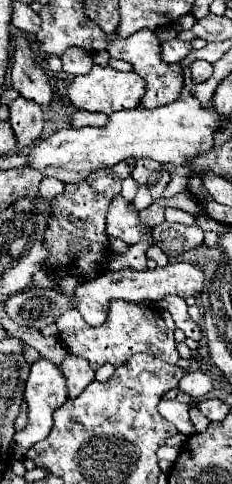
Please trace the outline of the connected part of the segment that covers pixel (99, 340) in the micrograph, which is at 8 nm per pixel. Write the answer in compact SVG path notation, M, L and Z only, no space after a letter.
M114 299L111 309L109 309L109 315L107 315L107 321L99 327L87 325L83 321L83 317L79 315L79 311L75 311L75 309L65 311L55 323L59 327L59 339L65 343L65 347L75 355L85 357L89 361L91 369L99 369L105 363L111 363L117 367L117 365L125 363L135 353L149 353L149 355L163 359L167 363L179 361L173 331L167 329L155 303L153 305L147 301L129 303L129 301Z

